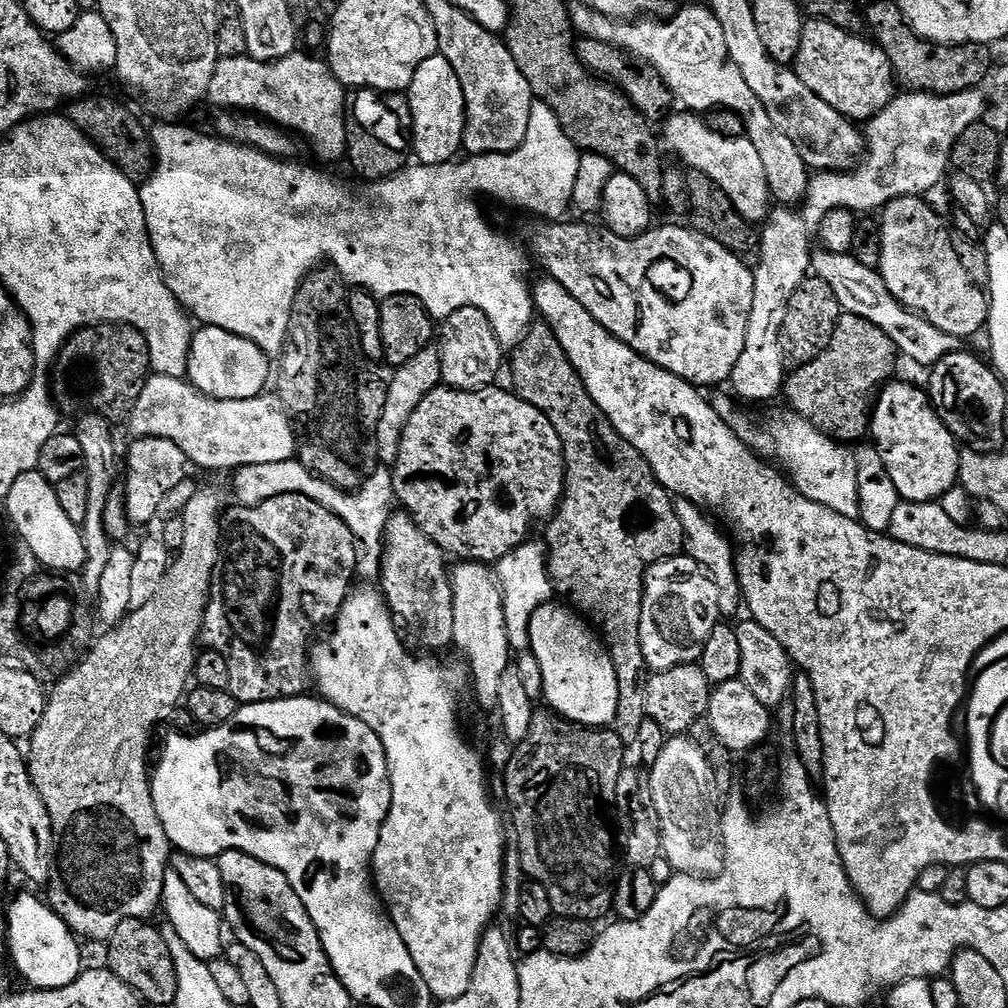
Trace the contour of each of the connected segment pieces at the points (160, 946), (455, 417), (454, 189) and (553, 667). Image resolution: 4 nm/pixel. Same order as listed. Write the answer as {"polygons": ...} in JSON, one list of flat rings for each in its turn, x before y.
{"polygons":[[[127,920,114,930,106,942,108,961,106,967,122,982,126,982,141,1001,152,1004,175,1005,178,994,178,974,174,970,174,958,170,958,170,946,162,938,159,927,148,920]],[[441,386,430,390,430,394,426,394,426,398,418,402,418,410,410,414,410,422,406,422,406,430,402,430,402,446,398,450,398,458,390,468,392,490,399,507,414,518,414,522,420,527,422,534,426,534,426,538,434,541,449,557,457,556,455,559,460,562,495,565,506,554,510,554,510,550,514,550,531,537,528,535,532,532,532,520,551,520,560,507,560,499,564,496,564,447,558,438,558,430,554,430,550,418,546,418,542,410,523,400,515,391,500,387,489,386,469,390]],[[539,102,533,103,530,110,530,130,526,130,526,138,522,146,518,146,512,152,502,154,486,154,485,156,468,156,459,162,447,164,421,164,413,163,403,168,398,174,394,174,389,180,368,182,361,192,355,192,348,184,311,168,308,164,292,164,291,159,271,156,265,152,259,152,256,148,248,148,245,144,233,144,231,140,223,139,215,134,203,136,192,128,187,128,184,122,160,122,160,125,150,132,152,138,152,151,154,153,154,167,150,175,139,185,142,198,142,210,146,210,146,226,150,234,150,242,154,246,154,254,158,258,158,266,164,275,166,286,174,294,180,307,191,314,201,325,230,330,230,334,238,334,250,342,257,344,259,348,270,358,276,358,283,353,288,339,288,327,290,326,290,310,294,306,294,298,298,294,298,286,312,272,317,271,318,266,325,260,325,265,331,266,335,272,344,279,345,285,355,286,357,289,370,292,377,298,397,296,398,294,410,294,426,306,433,321,443,322,454,310,473,308,482,310,498,338,501,349,511,350,520,345,520,339,528,333,534,323,534,305,532,303,532,291,528,280,528,260,530,256,524,252,508,236,503,236,498,229,492,228,490,221,484,217,480,204,476,199,479,196,493,196,504,204,513,204,524,212,533,212,544,222,560,222,573,207,572,195,574,194,574,182,578,178,578,162,582,155,579,148,562,130,554,110,550,106]],[[556,603,542,605,534,610,534,618,530,618,528,646,541,667,543,699,548,700,551,711,576,724,585,724,588,728,611,726,618,710,614,662,601,637,571,607]]]}

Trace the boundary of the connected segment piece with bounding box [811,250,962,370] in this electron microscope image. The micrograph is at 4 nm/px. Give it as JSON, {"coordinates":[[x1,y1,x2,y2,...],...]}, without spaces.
{"coordinates":[[813,251,811,271,818,278,822,278,822,282,827,282,830,290,834,290,834,298,838,298,841,309,847,315,874,322,874,326,878,326,878,330,883,330,890,337,890,342,894,342,901,357,905,356,906,359,921,364,924,370,931,369,932,365,938,363,946,354,961,351,961,337,946,334,938,330,938,326,930,326,926,318,901,306,894,294,886,290,886,282,879,271,862,266,862,262,855,260,849,253]]}

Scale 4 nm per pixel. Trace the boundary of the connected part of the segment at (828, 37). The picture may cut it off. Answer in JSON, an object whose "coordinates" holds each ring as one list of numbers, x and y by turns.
{"coordinates":[[809,19,802,30,800,50,794,61,798,78,802,78,802,82,806,82,806,86,810,86,810,90,814,90,814,94,822,98,822,102,830,102,830,106,834,106,838,114,847,116,853,122,872,120,898,95,898,81,890,58,886,58,886,54,875,42,868,38,863,40,862,37,863,35,842,30,828,20]]}

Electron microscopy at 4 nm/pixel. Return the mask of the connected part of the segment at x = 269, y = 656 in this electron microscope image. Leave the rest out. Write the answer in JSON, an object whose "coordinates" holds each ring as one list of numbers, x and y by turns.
{"coordinates":[[278,494,278,498,270,498,258,506,232,506,222,516,222,551,220,563,212,575,212,593,208,596,208,608,204,612,204,627,202,629,202,644,204,648,213,648,226,658,230,666,230,686,228,692,236,700,237,705,261,704,271,700,289,700,291,696,305,695,310,684,310,649,314,643,316,631,325,624,331,625,344,604,344,599,357,579,356,557,358,545,352,536,352,531,342,522,338,514,326,510,318,502,306,498,302,494]]}

